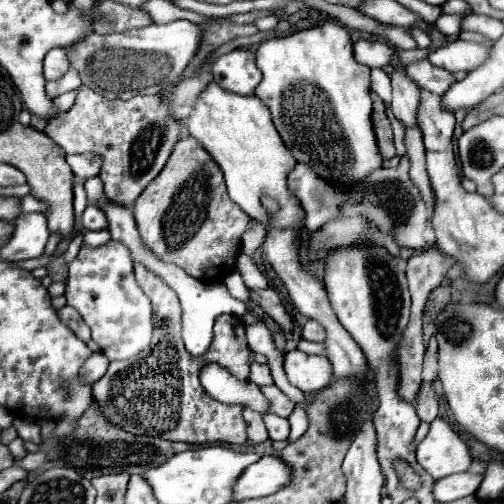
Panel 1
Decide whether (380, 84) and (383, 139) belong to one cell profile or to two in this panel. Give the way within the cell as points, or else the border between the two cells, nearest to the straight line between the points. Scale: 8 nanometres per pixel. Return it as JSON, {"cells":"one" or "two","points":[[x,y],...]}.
{"cells":"two","points":[[372,92],[376,93],[384,101],[384,104],[387,107]]}

